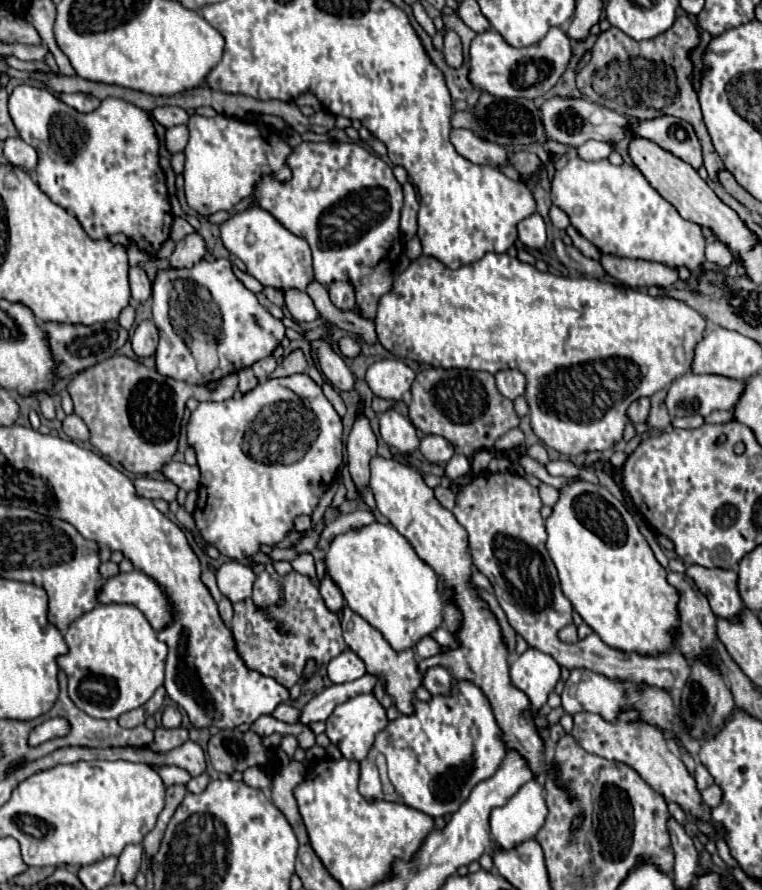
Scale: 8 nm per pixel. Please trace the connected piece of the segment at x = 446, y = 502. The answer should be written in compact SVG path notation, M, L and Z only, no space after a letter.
M436 486L436 488L434 488L434 496L436 496L436 500L440 502L440 506L444 506L446 510L452 510L452 504L456 502L456 494L454 494L450 488Z

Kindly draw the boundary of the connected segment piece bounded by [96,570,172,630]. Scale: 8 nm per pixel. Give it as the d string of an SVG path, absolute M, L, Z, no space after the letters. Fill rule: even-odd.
M140 570L118 572L116 576L106 578L96 598L100 604L134 604L154 630L164 628L172 620L170 604L162 588Z

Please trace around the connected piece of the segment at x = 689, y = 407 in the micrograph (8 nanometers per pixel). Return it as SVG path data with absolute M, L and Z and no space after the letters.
M688 372L688 374L680 376L680 380L674 380L668 386L664 404L666 404L668 414L672 418L676 418L676 416L692 416L692 414L708 416L712 410L732 410L736 406L736 400L740 398L742 390L744 390L742 380L732 380L732 378L726 378L726 376L718 376L718 374L694 374L694 372Z

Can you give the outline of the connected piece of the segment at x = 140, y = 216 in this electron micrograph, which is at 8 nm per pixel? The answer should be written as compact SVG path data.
M18 86L8 100L10 118L24 142L38 152L36 180L38 186L62 208L72 212L92 240L102 240L112 234L126 234L142 252L156 256L168 240L172 226L172 208L166 190L164 170L160 168L160 140L152 124L150 112L122 98L104 98L94 112L82 114L66 106L46 88Z

